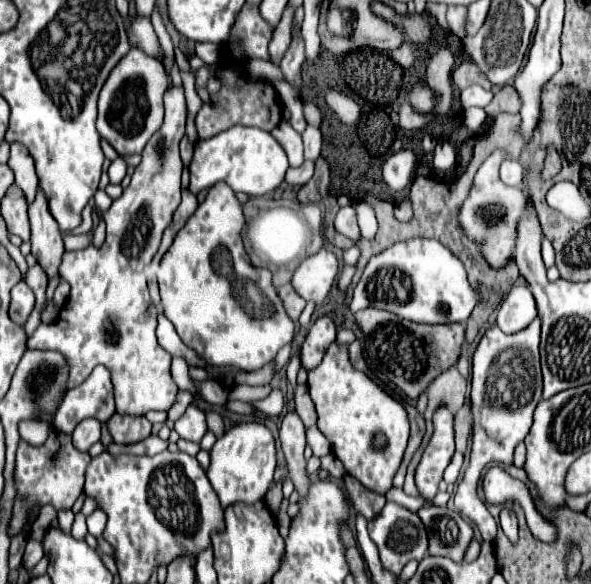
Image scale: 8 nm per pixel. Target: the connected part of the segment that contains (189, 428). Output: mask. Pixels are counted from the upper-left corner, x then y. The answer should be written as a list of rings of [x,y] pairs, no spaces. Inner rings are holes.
[[[191,403],[191,405],[187,407],[187,411],[175,421],[175,431],[179,433],[181,439],[199,443],[201,437],[205,435],[205,431],[207,431],[205,413],[203,413],[195,403]]]

